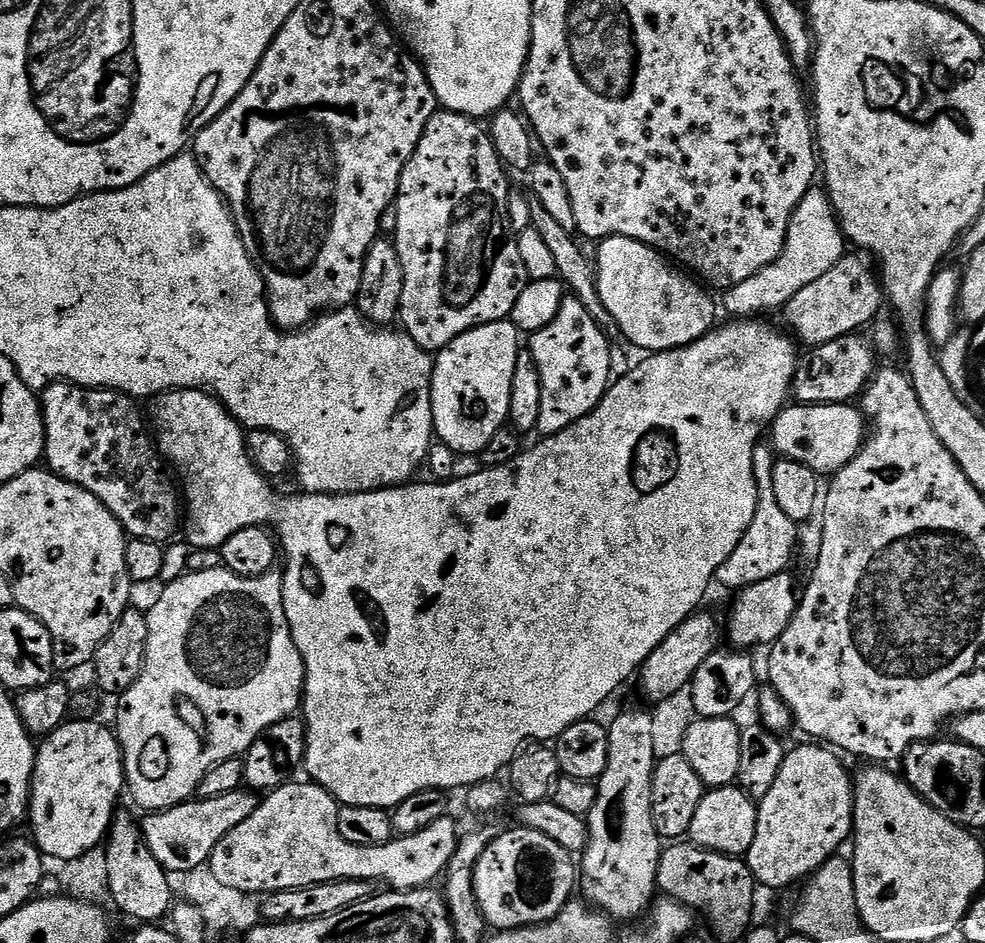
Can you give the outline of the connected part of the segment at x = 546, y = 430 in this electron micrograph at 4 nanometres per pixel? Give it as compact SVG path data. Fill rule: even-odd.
M565 298L554 322L531 333L530 340L530 351L538 366L542 386L542 406L539 407L536 432L541 437L556 436L566 430L566 426L589 416L608 391L612 380L610 354L613 345L575 298Z

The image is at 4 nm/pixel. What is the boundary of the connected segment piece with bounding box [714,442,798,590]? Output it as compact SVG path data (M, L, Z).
M761 442L752 447L752 465L754 466L754 478L758 490L758 506L754 510L754 519L746 534L742 534L742 542L734 546L734 554L718 566L714 580L717 585L724 588L739 590L749 588L758 582L766 582L766 578L774 578L778 574L789 571L788 563L796 552L796 528L797 521L791 520L782 509L778 507L778 501L774 499L773 470L778 459L771 443Z

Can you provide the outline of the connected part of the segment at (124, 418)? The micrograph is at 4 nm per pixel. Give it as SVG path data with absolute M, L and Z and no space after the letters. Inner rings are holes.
M49 384L42 393L44 410L44 454L47 467L56 475L94 494L133 540L149 540L164 544L182 524L182 496L173 473L166 467L153 437L146 416L140 413L135 399L110 388L83 388L77 384Z

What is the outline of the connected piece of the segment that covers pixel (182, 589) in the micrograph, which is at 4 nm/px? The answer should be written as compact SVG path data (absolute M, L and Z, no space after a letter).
M221 566L214 570L188 572L179 576L174 582L161 587L160 597L152 609L147 609L148 641L146 642L146 658L142 666L142 674L130 686L130 690L121 692L118 697L120 705L116 708L116 724L114 731L120 741L120 750L124 753L124 778L127 791L132 792L136 804L144 808L145 813L164 812L191 800L196 796L196 787L206 778L206 774L218 762L235 760L243 757L248 747L259 738L270 726L289 719L292 712L301 707L304 691L304 663L298 646L294 646L294 638L290 634L290 626L286 622L284 609L284 581L279 571L273 570L262 574L257 580L244 580L235 576L227 568Z

